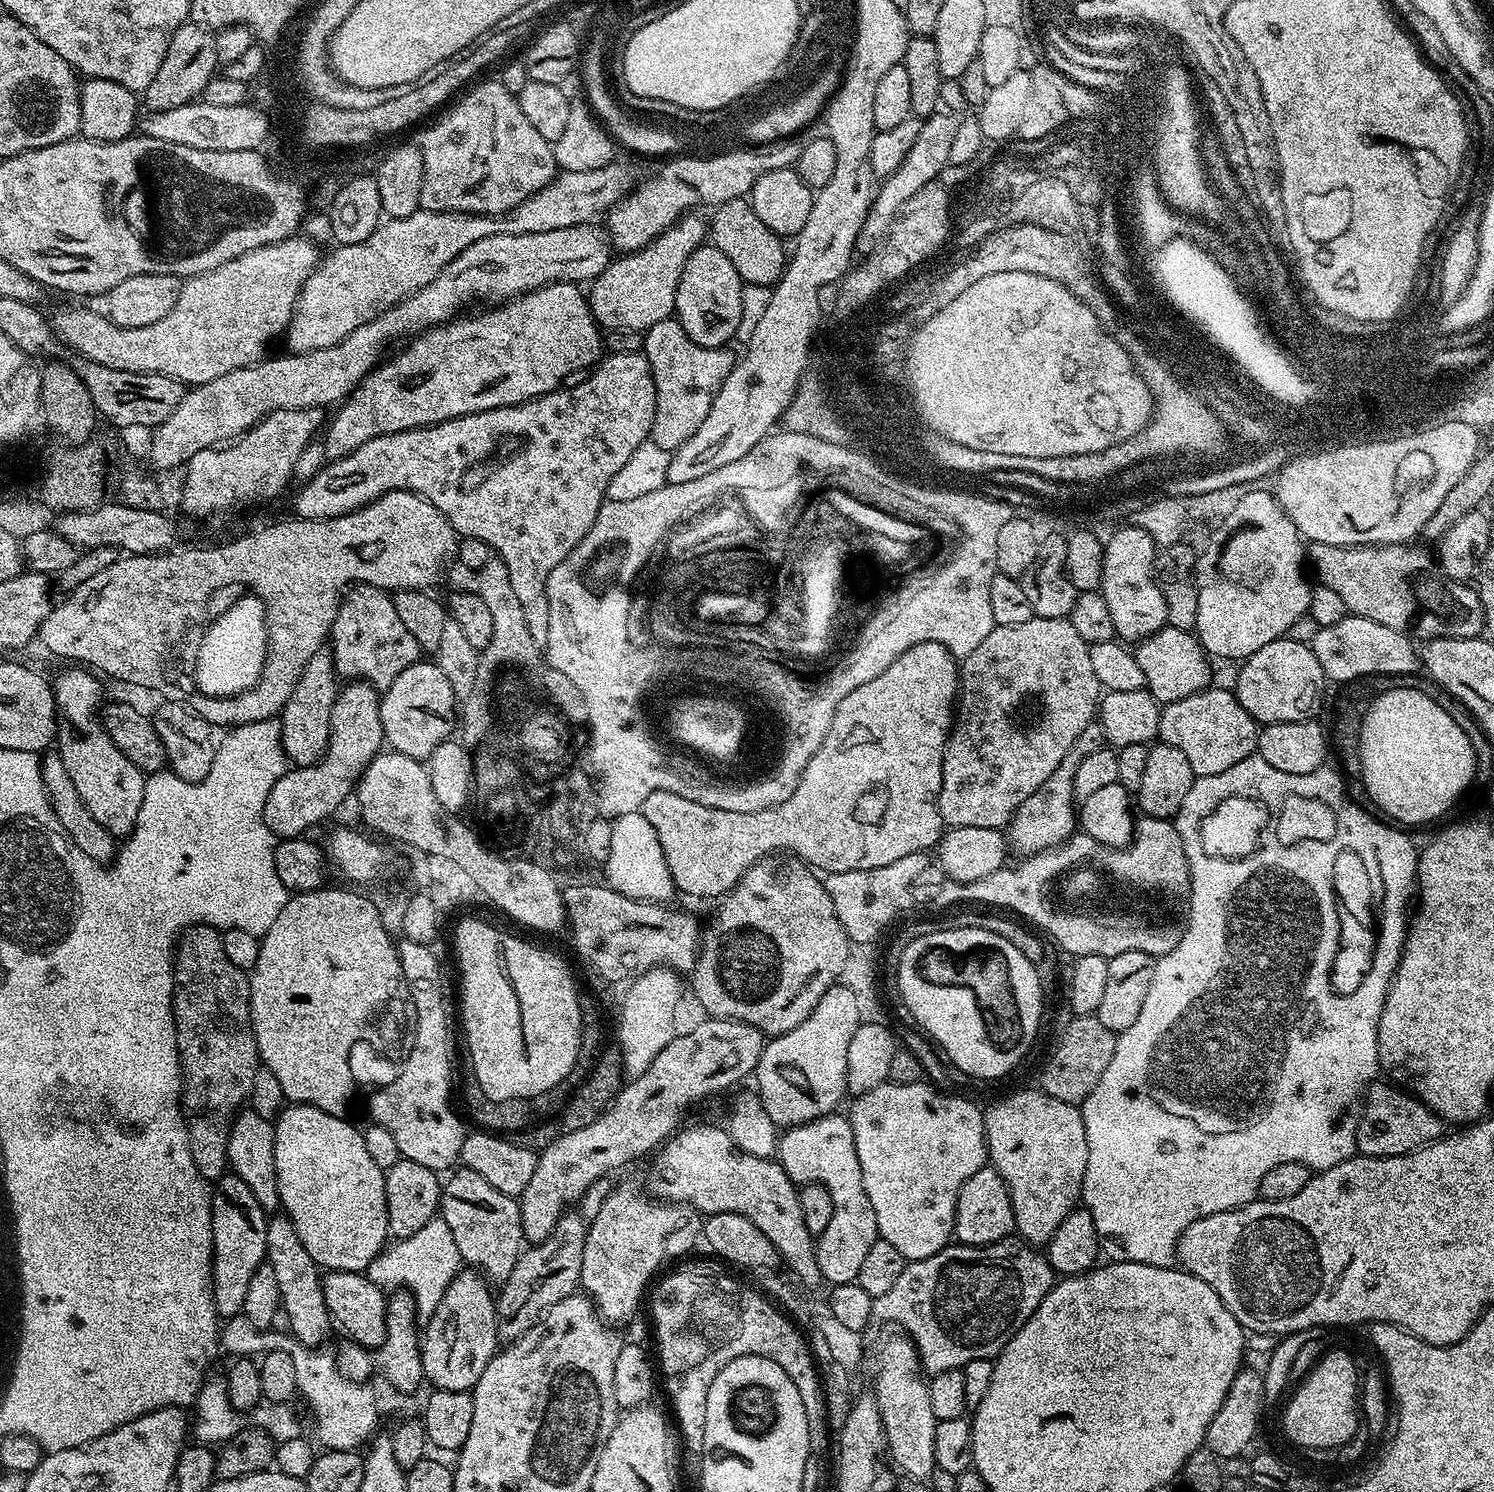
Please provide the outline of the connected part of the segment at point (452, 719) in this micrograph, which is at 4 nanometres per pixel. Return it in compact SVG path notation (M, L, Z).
M424 663L406 666L390 687L383 689L380 698L382 730L387 747L421 762L427 761L440 743L453 735L458 720L457 698L449 679L436 663Z

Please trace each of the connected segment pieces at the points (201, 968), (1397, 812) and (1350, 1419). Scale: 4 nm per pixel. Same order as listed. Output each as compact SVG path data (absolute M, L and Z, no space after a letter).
M193 924L176 941L172 1013L180 1051L184 1124L188 1128L194 1166L198 1166L204 1179L209 1182L219 1180L229 1171L228 1143L232 1124L237 1112L245 1107L246 1101L251 1097L254 1074L261 1067L260 1051L256 1049L252 1029L248 977L249 973L245 969L234 966L234 962L226 958L226 950L222 950L222 935L209 924Z
M1416 688L1386 690L1372 698L1360 731L1359 779L1364 780L1369 798L1385 812L1383 815L1389 821L1400 826L1428 824L1446 815L1455 806L1456 799L1471 786L1476 776L1476 748L1452 714Z
M1325 1351L1303 1380L1295 1385L1296 1393L1284 1408L1284 1432L1303 1450L1320 1447L1340 1447L1354 1439L1361 1431L1362 1417L1358 1401L1361 1399L1361 1369L1356 1369L1356 1360L1348 1352Z

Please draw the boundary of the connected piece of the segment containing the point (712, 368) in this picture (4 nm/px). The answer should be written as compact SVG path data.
M669 318L658 322L644 333L644 357L650 362L656 387L656 413L650 439L658 446L669 450L680 448L694 433L722 386L732 372L734 356L727 347L703 348L694 343L682 330L679 320Z

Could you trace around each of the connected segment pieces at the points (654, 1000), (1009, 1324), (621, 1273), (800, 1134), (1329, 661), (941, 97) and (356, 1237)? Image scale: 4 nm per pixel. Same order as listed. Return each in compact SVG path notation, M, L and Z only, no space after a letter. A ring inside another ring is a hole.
M657 966L637 976L627 985L624 1009L620 1012L620 1045L618 1051L624 1062L624 1071L629 1077L640 1076L647 1070L654 1058L666 1050L666 1046L676 1037L674 1010L682 995L681 977L667 966Z
M1009 1238L1007 1240L999 1240L993 1244L981 1244L979 1246L952 1242L949 1243L947 1248L942 1249L941 1252L934 1254L930 1258L922 1258L921 1260L905 1263L902 1274L894 1281L893 1288L886 1290L886 1294L873 1299L872 1319L876 1322L885 1320L888 1324L897 1324L904 1331L901 1333L916 1345L916 1351L920 1354L920 1367L925 1373L935 1374L946 1370L954 1370L955 1368L963 1369L964 1364L971 1360L992 1360L999 1356L1000 1351L1006 1346L1006 1342L1010 1342L1010 1338L1014 1338L1014 1334L1018 1334L1020 1327L1028 1321L1030 1314L1034 1314L1034 1310L1038 1310L1042 1298L1046 1298L1046 1294L1057 1279L1057 1273L1052 1271L1047 1255L1019 1238Z
M634 1181L625 1184L617 1183L610 1198L602 1204L602 1210L591 1217L588 1233L582 1250L582 1274L580 1288L589 1300L596 1305L605 1321L620 1324L628 1320L640 1308L640 1299L649 1291L648 1279L663 1266L664 1260L676 1260L684 1256L701 1239L702 1216L688 1204L673 1204L659 1198L653 1198L643 1187L639 1188Z
M829 1114L820 1116L816 1120L811 1120L805 1124L793 1124L785 1127L780 1132L780 1144L776 1147L776 1156L778 1163L784 1167L786 1174L793 1182L819 1182L822 1186L826 1186L826 1190L830 1190L830 1198L834 1202L834 1215L830 1217L830 1226L826 1226L826 1230L816 1240L816 1261L818 1262L818 1270L821 1277L825 1281L829 1280L829 1285L851 1284L858 1278L858 1269L861 1268L866 1254L870 1251L870 1246L874 1246L874 1242L878 1239L878 1222L874 1218L874 1206L870 1206L870 1197L866 1195L866 1182L862 1182L862 1166L858 1162L858 1150L854 1146L854 1130L850 1126L847 1115L844 1114Z
M1351 614L1344 616L1342 622L1334 622L1334 626L1320 628L1310 645L1325 677L1329 681L1348 680L1344 682L1355 682L1365 676L1410 676L1419 673L1422 656L1415 646L1408 632L1390 630L1390 626L1382 626L1382 622L1370 622L1370 618Z
M941 79L938 86L938 102L929 116L923 117L918 138L910 154L902 161L902 166L894 170L894 174L883 177L882 183L877 187L876 195L872 201L872 208L868 212L866 222L860 231L858 248L861 253L871 253L889 235L894 221L904 208L905 202L912 198L926 182L937 179L940 171L949 163L950 146L957 135L958 126L962 120L970 116L970 105L962 94L959 80Z
M292 1104L285 1107L284 1111L276 1117L274 1127L276 1130L276 1141L274 1142L274 1158L276 1159L276 1177L278 1178L278 1190L280 1191L280 1208L283 1215L298 1230L298 1238L302 1238L302 1246L306 1246L306 1254L310 1254L313 1265L319 1266L328 1272L364 1272L370 1262L378 1253L383 1252L386 1241L389 1239L388 1211L386 1210L386 1190L384 1189L384 1171L374 1166L369 1152L366 1150L364 1133L358 1127L351 1124L351 1119L334 1114L326 1114L309 1104Z

